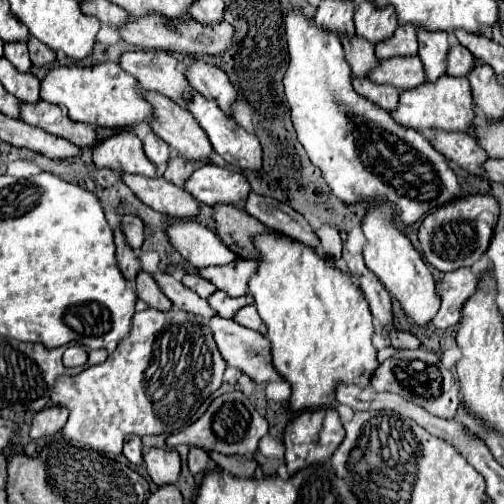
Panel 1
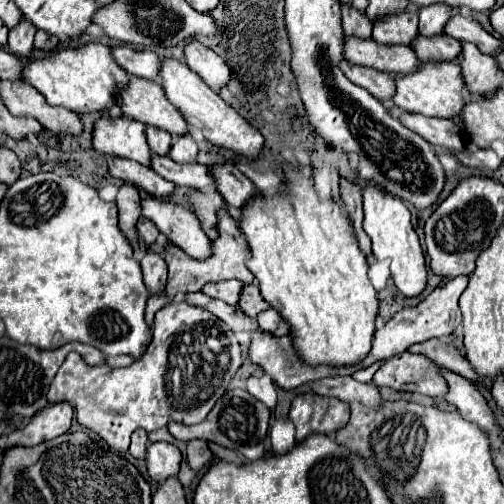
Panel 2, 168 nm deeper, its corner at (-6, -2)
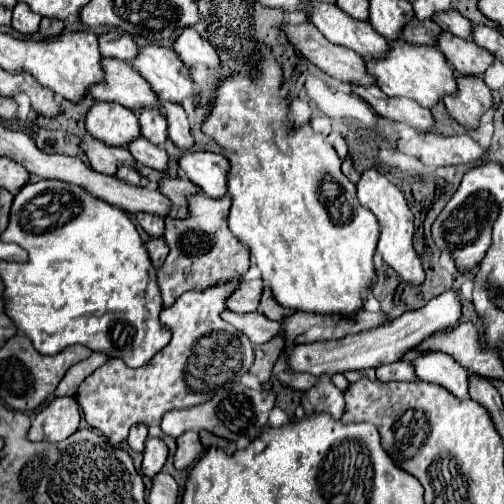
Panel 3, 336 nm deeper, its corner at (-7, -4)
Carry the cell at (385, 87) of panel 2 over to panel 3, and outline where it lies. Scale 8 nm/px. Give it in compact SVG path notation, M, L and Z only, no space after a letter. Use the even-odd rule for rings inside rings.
M312 23L284 25L282 31L292 41L292 45L324 73L360 87L376 85L376 79L372 79L364 59L358 53L330 43Z

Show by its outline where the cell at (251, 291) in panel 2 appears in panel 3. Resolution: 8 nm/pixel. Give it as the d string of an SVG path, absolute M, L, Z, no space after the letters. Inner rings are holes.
M264 285L264 293L262 293L262 299L260 299L258 311L262 311L268 319L276 319L276 321L280 321L284 315L292 313L290 309L282 307L282 305L276 305L276 301L274 301L274 297L272 297L272 293L270 293L270 287L268 287L268 285Z

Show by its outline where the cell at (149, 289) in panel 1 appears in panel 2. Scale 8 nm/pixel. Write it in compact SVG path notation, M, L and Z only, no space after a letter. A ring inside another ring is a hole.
M147 251L145 257L141 259L141 269L143 269L143 281L151 293L163 291L163 283L167 281L167 265L159 253Z

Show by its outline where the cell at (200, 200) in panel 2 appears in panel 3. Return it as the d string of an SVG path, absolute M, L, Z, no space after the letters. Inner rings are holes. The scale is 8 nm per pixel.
M166 177L160 181L160 191L172 201L172 209L168 211L168 217L184 219L188 217L188 195L200 193L200 187L192 185L192 181L188 181L186 177L180 179Z

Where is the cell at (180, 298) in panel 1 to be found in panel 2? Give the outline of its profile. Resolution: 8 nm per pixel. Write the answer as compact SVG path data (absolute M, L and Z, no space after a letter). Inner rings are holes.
M191 293L191 295L185 295L185 299L191 305L197 305L197 307L203 307L203 309L211 311L215 317L219 317L223 323L227 323L229 329L233 329L233 331L249 331L249 333L253 333L253 331L259 329L257 319L251 319L239 307L227 305L227 303L219 301L219 299L211 299L205 293Z

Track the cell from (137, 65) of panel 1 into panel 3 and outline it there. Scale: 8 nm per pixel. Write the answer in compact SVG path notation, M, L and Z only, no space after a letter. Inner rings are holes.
M110 31L102 37L98 37L100 43L100 53L102 57L112 57L112 59L120 59L126 63L132 63L138 51L138 45L132 41L132 37L128 33L120 33L120 31Z

